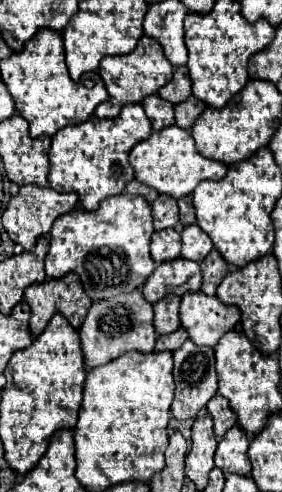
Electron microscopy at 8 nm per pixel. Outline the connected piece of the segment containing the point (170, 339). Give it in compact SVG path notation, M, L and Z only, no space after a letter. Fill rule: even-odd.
M177 328L175 332L157 338L155 350L157 350L157 352L163 352L163 350L175 350L175 348L179 348L179 346L183 344L183 340L187 340L187 330L185 330L185 328Z

